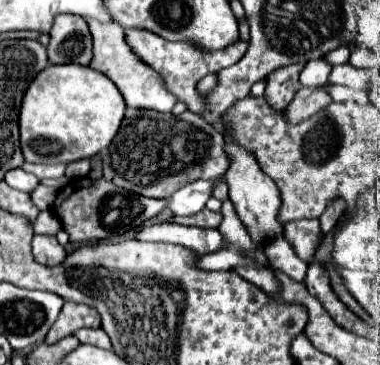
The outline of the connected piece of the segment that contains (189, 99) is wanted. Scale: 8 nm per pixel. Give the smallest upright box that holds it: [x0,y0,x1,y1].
[125,27,249,115]

